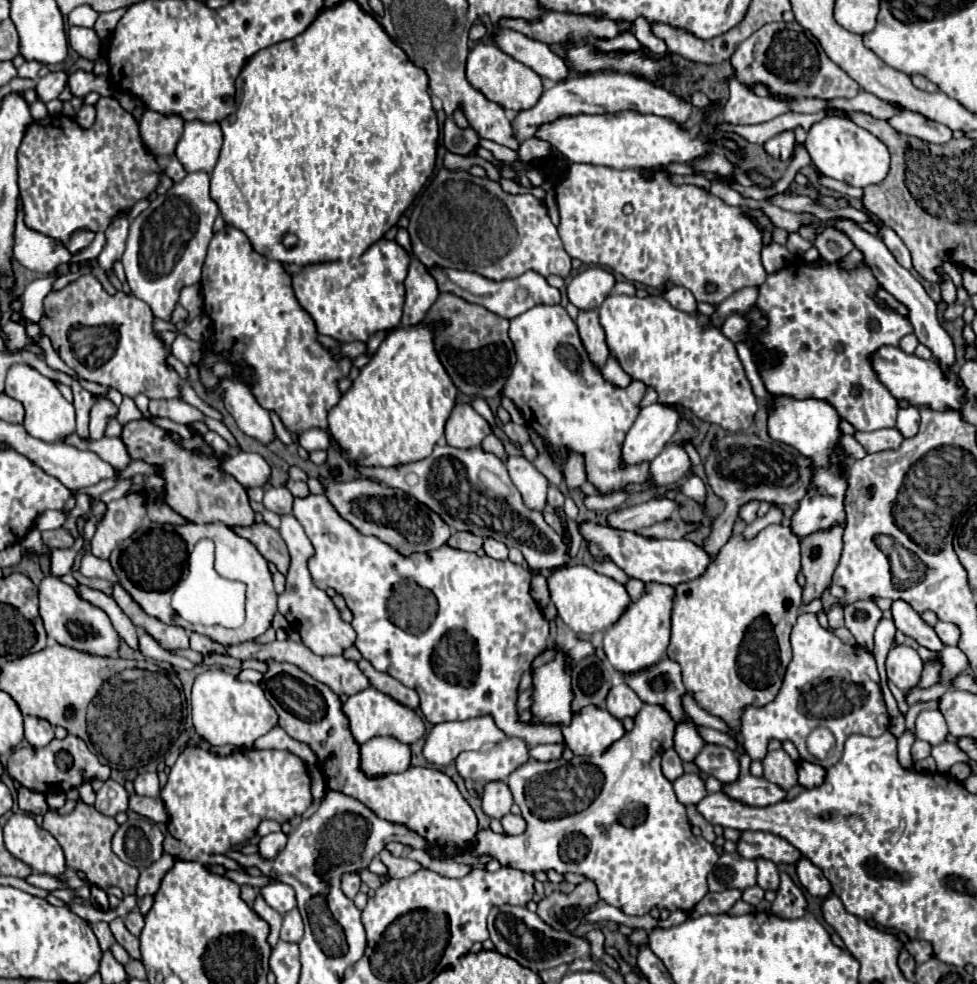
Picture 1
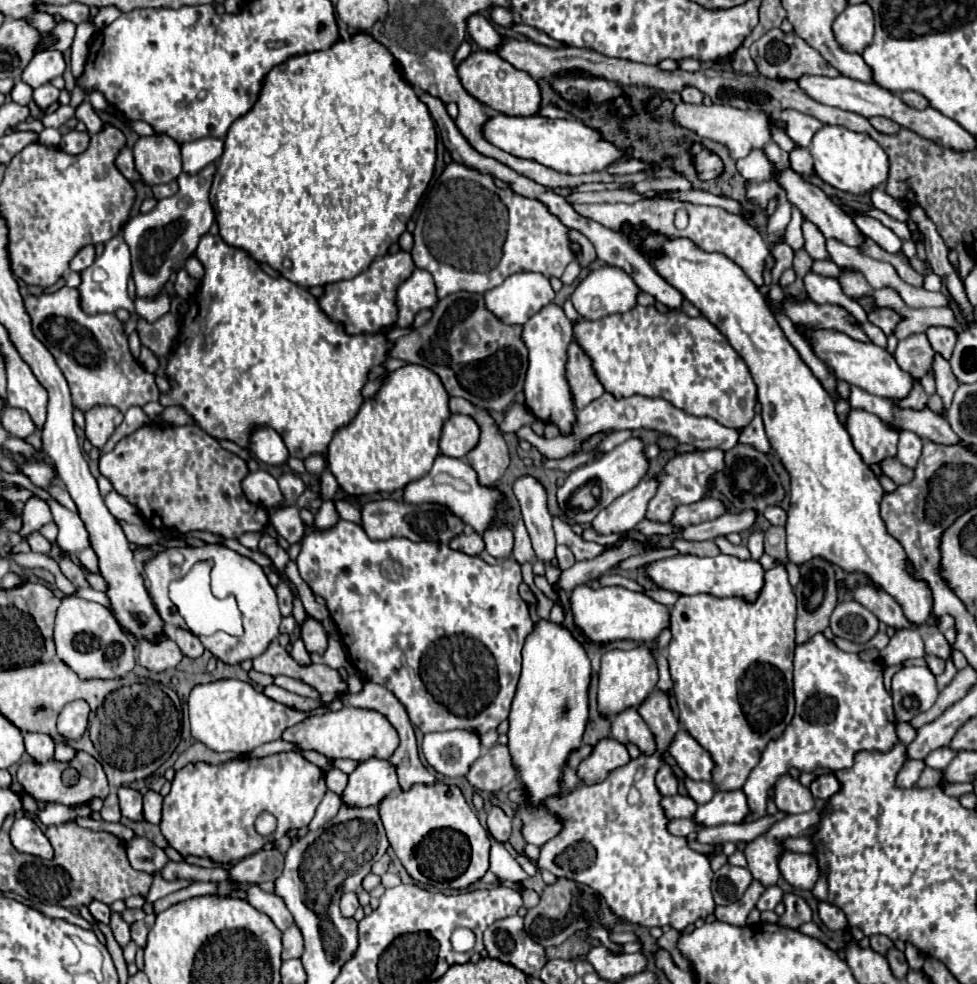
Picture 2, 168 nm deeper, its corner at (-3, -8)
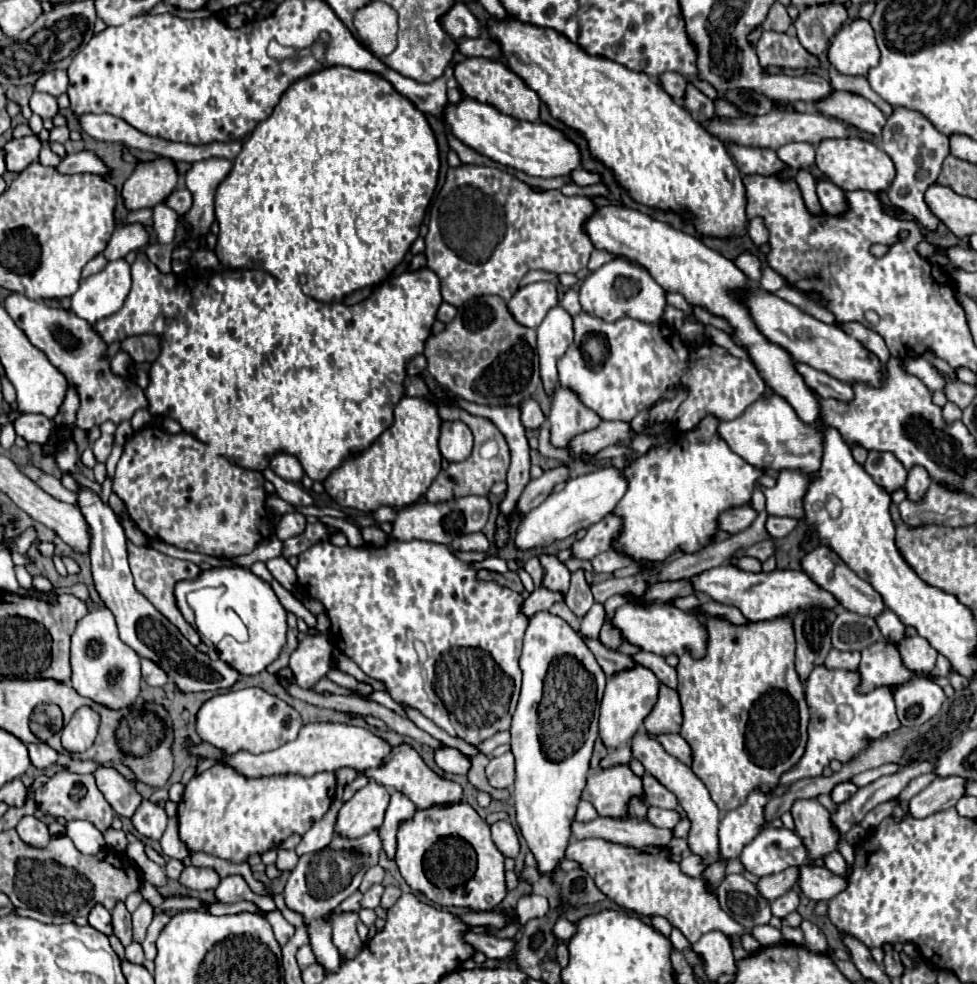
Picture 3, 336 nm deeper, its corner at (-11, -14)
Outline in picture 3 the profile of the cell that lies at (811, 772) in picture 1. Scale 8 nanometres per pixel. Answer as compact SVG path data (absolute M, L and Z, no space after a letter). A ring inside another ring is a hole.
M841 782L841 784L837 784L837 786L833 788L831 798L833 798L833 802L841 804L841 802L845 802L847 798L851 798L855 792L857 792L857 786L855 786L853 782Z

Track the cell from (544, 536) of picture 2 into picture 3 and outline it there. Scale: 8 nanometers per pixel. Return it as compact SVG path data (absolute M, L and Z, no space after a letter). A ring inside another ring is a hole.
M541 554L541 566L545 568L545 576L543 576L543 586L551 592L559 592L559 594L567 594L569 590L569 570L555 558L549 554Z

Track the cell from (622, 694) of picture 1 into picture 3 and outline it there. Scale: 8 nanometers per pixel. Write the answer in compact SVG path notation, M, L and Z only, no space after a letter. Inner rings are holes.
M647 732L633 736L631 740L631 748L633 748L633 756L645 766L645 770L655 776L667 790L671 790L681 808L685 810L689 822L691 822L691 830L687 836L687 844L689 850L697 856L701 856L701 862L705 864L705 870L701 872L701 878L707 882L707 890L711 890L711 894L715 894L715 890L719 888L721 880L725 878L725 868L727 868L727 860L723 860L719 856L719 836L717 836L717 828L719 828L719 820L721 820L721 812L715 806L715 802L711 800L709 790L705 788L705 784L693 774L693 770L683 764L681 760L677 760L675 756L667 754L663 750L663 746L659 742L655 742L655 738L651 738Z

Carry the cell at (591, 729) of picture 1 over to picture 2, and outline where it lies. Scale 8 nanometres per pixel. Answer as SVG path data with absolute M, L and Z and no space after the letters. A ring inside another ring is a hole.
M603 738L593 746L593 752L579 764L577 776L585 784L601 782L611 770L627 764L629 752L625 744L619 744L615 738Z

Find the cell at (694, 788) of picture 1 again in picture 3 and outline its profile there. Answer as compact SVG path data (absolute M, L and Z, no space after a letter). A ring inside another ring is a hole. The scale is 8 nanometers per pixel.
M649 808L647 810L647 822L651 822L657 828L673 828L679 822L679 814L675 810Z

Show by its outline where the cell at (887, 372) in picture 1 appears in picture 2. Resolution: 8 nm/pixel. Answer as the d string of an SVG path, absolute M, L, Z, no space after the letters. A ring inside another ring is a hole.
M817 330L811 336L811 348L825 364L829 364L835 370L835 374L841 380L863 388L869 394L889 398L889 400L903 400L903 396L907 396L907 392L911 392L911 388L915 386L915 378L909 372L903 372L899 364L895 364L893 354L875 344L857 342L847 334L833 332L833 330Z

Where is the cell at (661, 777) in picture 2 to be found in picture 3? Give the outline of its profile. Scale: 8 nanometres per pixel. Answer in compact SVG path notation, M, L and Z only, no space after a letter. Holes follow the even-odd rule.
M651 774L643 776L643 790L645 790L645 800L647 806L657 806L665 810L675 810L677 808L677 798L671 794L663 784L659 784Z

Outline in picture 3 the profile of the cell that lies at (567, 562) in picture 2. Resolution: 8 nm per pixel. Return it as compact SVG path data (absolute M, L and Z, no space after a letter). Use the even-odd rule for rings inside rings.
M575 570L573 576L571 576L571 588L565 596L565 604L569 606L569 610L577 616L577 618L583 618L589 608L593 606L593 596L591 592L587 590L587 582L585 582L585 576L583 576L583 570Z

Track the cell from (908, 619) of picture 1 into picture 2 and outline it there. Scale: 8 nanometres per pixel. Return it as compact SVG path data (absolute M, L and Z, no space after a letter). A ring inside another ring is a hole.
M859 586L859 588L855 588L851 592L851 596L859 604L863 604L865 608L869 608L887 626L891 626L895 630L915 628L915 624L907 624L907 618L903 616L903 610L899 608L899 604L895 604L895 600L891 600L891 596L887 596L887 592L883 592L881 588Z

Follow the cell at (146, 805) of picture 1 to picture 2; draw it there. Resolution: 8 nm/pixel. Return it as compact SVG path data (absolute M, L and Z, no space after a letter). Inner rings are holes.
M119 788L119 806L121 806L121 814L133 822L143 822L143 802L141 802L141 794L137 790L131 788Z

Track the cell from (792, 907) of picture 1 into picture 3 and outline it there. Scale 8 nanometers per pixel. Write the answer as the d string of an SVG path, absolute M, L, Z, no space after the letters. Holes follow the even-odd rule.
M803 920L801 930L803 930L803 936L805 936L803 946L807 946L807 950L815 950L815 954L829 954L827 940L815 924L811 924L809 920Z

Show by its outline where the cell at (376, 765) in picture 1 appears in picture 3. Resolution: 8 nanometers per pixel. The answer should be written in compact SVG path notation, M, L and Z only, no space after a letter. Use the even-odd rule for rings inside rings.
M371 782L345 802L335 820L335 834L343 838L361 838L383 824L383 814L389 802L389 792Z

